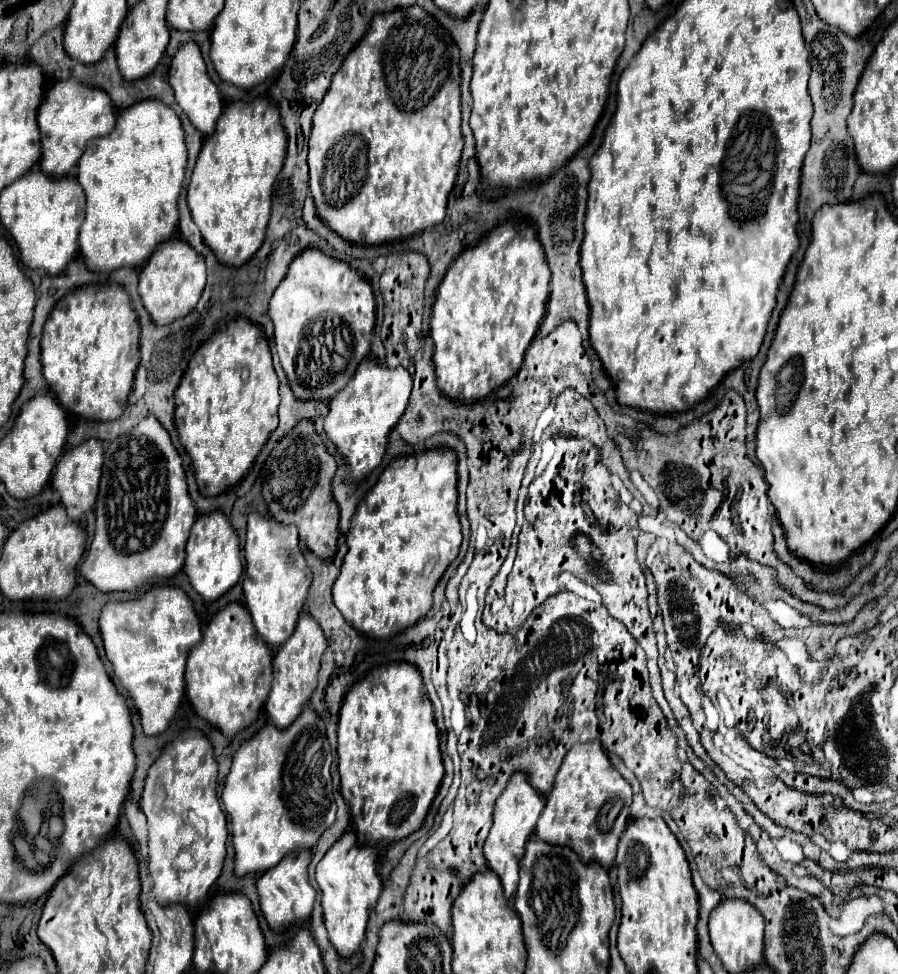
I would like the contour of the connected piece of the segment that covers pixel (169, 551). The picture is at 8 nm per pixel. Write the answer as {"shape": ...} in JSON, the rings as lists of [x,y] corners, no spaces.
{"shape":[[[154,416],[108,446],[94,514],[96,534],[80,572],[98,590],[136,592],[182,568],[196,508],[188,494],[182,460]]]}

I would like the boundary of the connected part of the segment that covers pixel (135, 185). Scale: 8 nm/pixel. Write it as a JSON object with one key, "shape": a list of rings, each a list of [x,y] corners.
{"shape":[[[154,98],[142,100],[142,102],[134,104],[132,108],[122,110],[118,114],[116,128],[108,136],[92,140],[86,146],[86,152],[84,152],[84,156],[78,162],[78,182],[82,184],[84,194],[86,194],[86,218],[84,218],[84,224],[80,226],[80,256],[84,258],[84,262],[86,262],[86,266],[90,270],[94,270],[94,272],[110,272],[110,270],[118,270],[118,268],[142,268],[146,264],[146,260],[152,256],[154,248],[162,240],[168,240],[176,232],[176,226],[178,226],[178,196],[180,196],[180,190],[182,190],[182,184],[184,184],[186,160],[188,160],[188,150],[186,150],[184,130],[182,130],[180,118],[176,116],[176,112],[168,104],[164,104],[162,100],[154,100]]]}

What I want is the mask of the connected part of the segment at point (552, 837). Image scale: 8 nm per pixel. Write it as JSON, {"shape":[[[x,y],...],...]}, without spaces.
{"shape":[[[590,740],[590,742],[582,742],[582,744],[574,744],[568,754],[564,756],[564,762],[556,774],[556,782],[552,792],[546,798],[546,806],[542,810],[542,816],[536,824],[536,838],[548,844],[562,844],[568,848],[574,848],[574,852],[578,852],[578,858],[582,862],[598,862],[604,868],[612,868],[614,866],[614,856],[618,850],[618,840],[628,824],[630,818],[630,808],[632,804],[632,788],[630,784],[622,778],[622,774],[612,766],[608,754],[602,750],[598,740]]]}

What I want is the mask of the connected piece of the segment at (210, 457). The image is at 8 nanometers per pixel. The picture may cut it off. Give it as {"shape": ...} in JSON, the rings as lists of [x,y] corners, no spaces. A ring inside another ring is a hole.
{"shape":[[[244,318],[228,322],[214,340],[206,340],[190,360],[180,386],[176,388],[176,428],[180,442],[192,458],[196,482],[202,496],[218,496],[238,484],[252,468],[256,456],[266,444],[270,432],[278,428],[278,376],[272,366],[272,354],[266,334]]]}

